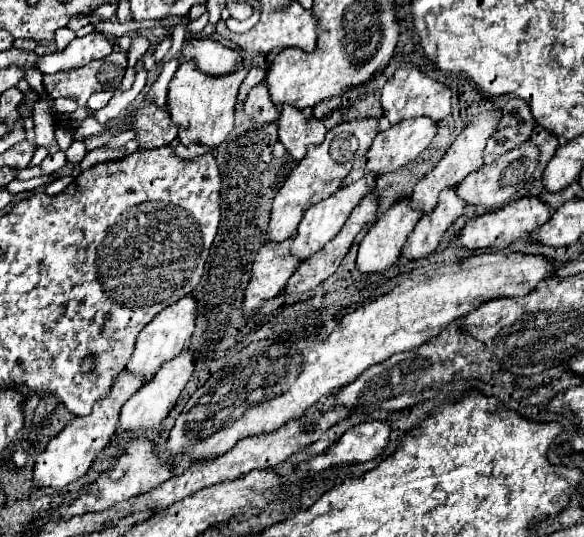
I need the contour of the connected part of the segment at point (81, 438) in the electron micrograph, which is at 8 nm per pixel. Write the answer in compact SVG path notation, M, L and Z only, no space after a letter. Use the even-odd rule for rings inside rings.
M121 372L117 376L117 380L113 382L111 392L107 394L107 398L99 400L93 406L93 412L85 418L73 418L57 436L53 436L47 444L47 448L37 456L37 462L33 466L33 484L41 490L61 490L67 484L75 482L77 478L85 476L87 470L91 468L93 460L101 454L101 450L105 448L105 444L109 442L111 434L115 432L117 426L117 418L119 418L119 410L121 406L129 400L129 396L133 396L139 388L143 386L141 378L135 378L131 372Z

